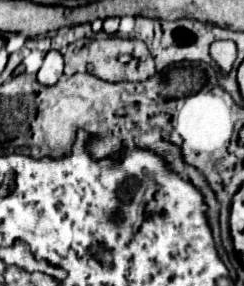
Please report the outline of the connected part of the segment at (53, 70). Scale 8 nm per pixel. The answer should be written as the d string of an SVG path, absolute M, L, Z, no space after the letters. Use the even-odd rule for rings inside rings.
M50 50L44 58L42 68L38 70L38 82L52 86L58 82L58 78L62 76L62 68L64 68L64 60L62 54L58 50Z

